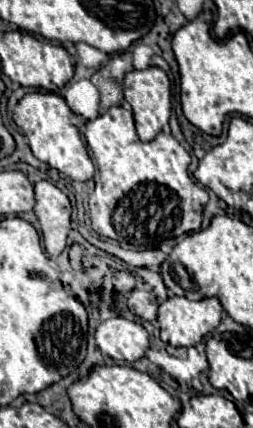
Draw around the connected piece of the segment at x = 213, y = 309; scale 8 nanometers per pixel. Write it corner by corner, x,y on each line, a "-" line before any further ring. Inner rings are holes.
169,297
159,305
161,339
171,347
193,347
221,321
223,307
219,299
209,297
189,301
187,297

